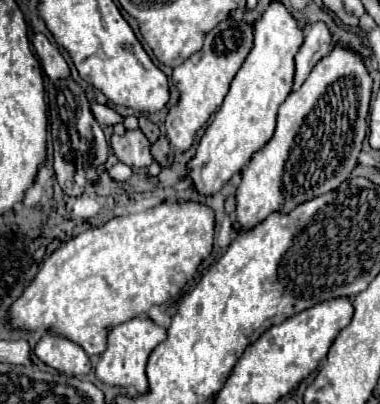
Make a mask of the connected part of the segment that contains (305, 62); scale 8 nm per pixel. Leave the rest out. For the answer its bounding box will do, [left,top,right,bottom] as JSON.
[292,23,332,91]

